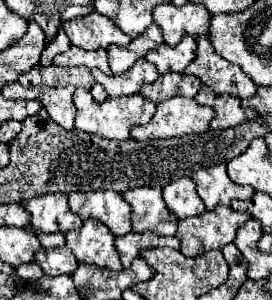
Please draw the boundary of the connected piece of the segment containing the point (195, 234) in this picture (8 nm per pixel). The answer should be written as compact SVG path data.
M216 206L200 216L184 218L176 230L176 238L182 242L180 252L194 258L208 250L222 250L222 246L234 242L236 230L248 220L250 214L236 212L230 206Z

